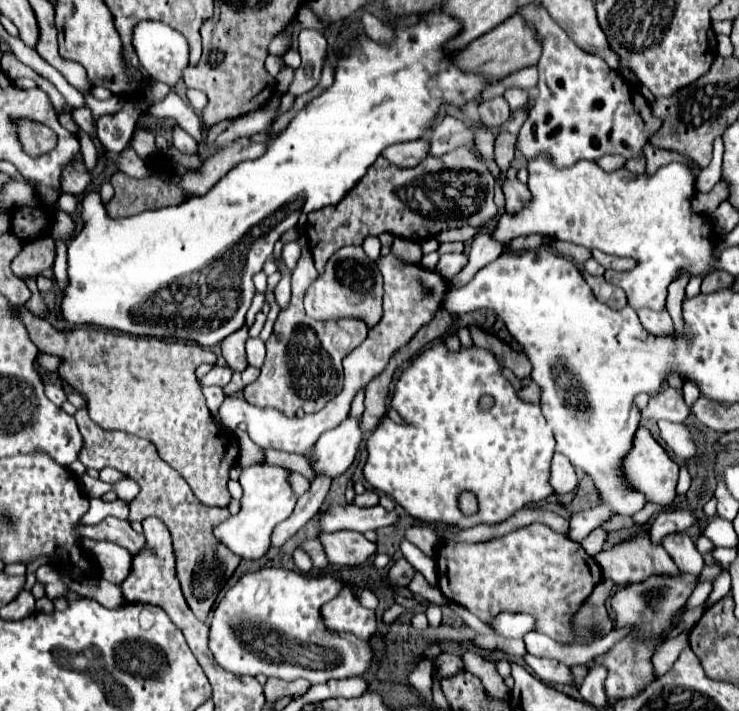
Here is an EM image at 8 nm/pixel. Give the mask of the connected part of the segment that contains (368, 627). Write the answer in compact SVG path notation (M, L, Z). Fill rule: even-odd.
M343 590L335 600L327 602L327 606L321 608L321 616L327 628L347 630L365 640L369 640L377 628L375 612L363 608L349 590Z

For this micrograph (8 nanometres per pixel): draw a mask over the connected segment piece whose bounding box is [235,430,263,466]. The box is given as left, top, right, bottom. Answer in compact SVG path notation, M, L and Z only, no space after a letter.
M235 430L235 436L239 440L239 452L241 452L241 466L251 466L257 462L263 462L263 452L259 446L255 446L251 442L251 438L247 436L247 432L243 430Z

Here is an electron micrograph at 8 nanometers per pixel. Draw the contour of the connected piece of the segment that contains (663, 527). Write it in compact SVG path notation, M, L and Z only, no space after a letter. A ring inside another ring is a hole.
M677 508L677 510L667 510L667 512L661 512L657 514L657 518L653 520L651 524L651 542L653 544L661 544L663 538L667 536L667 532L683 532L687 530L695 520L698 520L698 516L703 516L702 509L696 509L693 511L683 510L683 508Z

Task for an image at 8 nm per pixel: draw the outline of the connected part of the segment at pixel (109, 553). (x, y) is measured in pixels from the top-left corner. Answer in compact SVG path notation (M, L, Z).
M83 540L81 544L87 552L91 552L93 558L97 558L99 572L101 576L105 576L105 580L113 584L121 584L131 572L133 556L125 548L111 542L95 542L95 540Z

